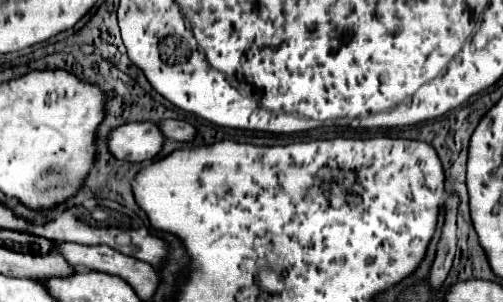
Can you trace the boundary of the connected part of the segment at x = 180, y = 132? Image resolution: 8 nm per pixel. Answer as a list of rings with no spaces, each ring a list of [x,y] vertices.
[[[163,119],[159,123],[159,129],[161,129],[163,137],[175,139],[175,141],[191,141],[193,133],[195,133],[195,127],[181,119]]]

